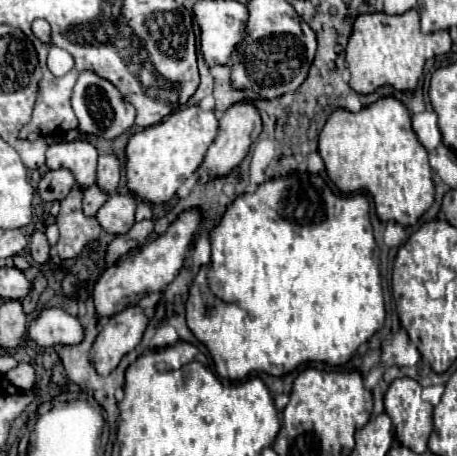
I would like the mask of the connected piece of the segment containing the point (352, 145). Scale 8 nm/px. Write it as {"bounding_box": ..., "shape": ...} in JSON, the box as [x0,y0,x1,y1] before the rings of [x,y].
{"bounding_box":[318,98,434,228],"shape":[[[380,98],[358,114],[350,114],[342,108],[334,110],[320,132],[318,154],[324,160],[328,178],[338,190],[344,194],[366,192],[372,196],[382,222],[392,220],[402,228],[416,226],[434,202],[428,152],[416,140],[406,106],[394,98]]]}

